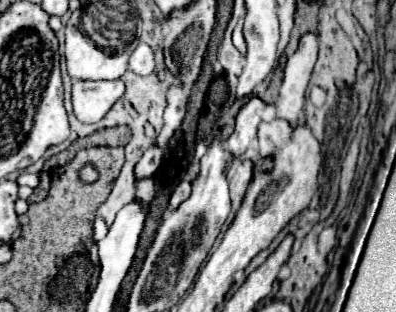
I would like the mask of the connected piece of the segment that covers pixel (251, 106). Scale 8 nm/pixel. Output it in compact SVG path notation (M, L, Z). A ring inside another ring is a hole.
M254 97L244 105L236 117L236 129L234 133L226 139L226 149L232 153L232 157L240 157L254 141L256 141L256 131L260 123L264 103Z

